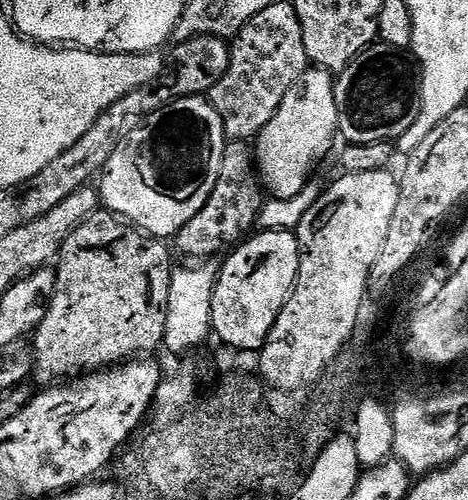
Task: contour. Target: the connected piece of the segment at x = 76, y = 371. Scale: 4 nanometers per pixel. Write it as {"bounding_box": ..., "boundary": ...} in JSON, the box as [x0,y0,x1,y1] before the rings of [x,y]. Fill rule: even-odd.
{"bounding_box":[32,211,170,379],"boundary":[[[99,211],[88,215],[68,235],[56,258],[56,291],[48,302],[44,319],[32,334],[32,352],[37,372],[46,377],[74,379],[91,371],[113,367],[139,355],[150,355],[166,339],[170,249],[165,240],[152,237],[117,213]]]}

